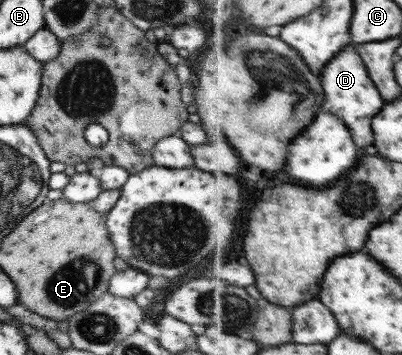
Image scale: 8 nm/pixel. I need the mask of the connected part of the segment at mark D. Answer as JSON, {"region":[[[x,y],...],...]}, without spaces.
{"region":[[[351,44],[349,48],[341,50],[340,54],[329,62],[320,79],[325,91],[325,101],[320,111],[333,114],[344,122],[357,146],[367,148],[374,145],[372,121],[377,114],[381,113],[386,102],[381,97],[380,89],[369,76],[368,68],[361,54],[357,52],[356,45]]]}

